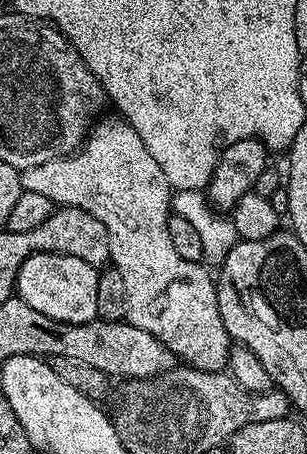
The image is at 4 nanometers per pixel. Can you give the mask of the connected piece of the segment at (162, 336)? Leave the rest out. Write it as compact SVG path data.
M98 119L92 125L85 143L72 156L60 156L51 162L43 162L43 166L24 169L20 173L22 189L44 194L46 198L51 198L54 206L68 206L87 210L87 214L95 214L95 218L107 226L109 258L112 267L123 274L123 283L127 286L125 320L139 326L139 330L147 330L147 334L163 342L163 346L167 346L167 350L171 350L174 357L188 367L197 368L201 372L221 372L229 363L231 341L219 318L214 277L211 272L209 276L210 269L204 263L184 259L171 244L168 233L171 189L167 178L163 178L159 162L151 158L137 131L125 123L124 119L116 119Z

